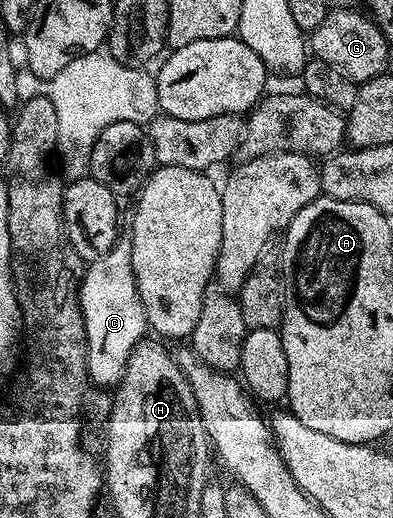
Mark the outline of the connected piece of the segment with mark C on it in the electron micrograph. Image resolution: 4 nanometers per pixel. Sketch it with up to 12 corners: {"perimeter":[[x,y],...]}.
{"perimeter":[[129,236],[81,278],[85,365],[116,386],[147,336]]}

